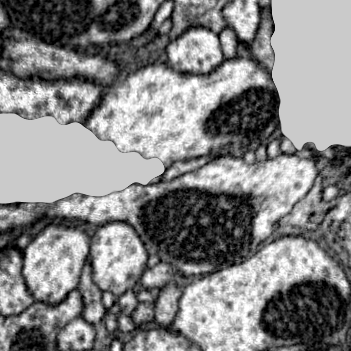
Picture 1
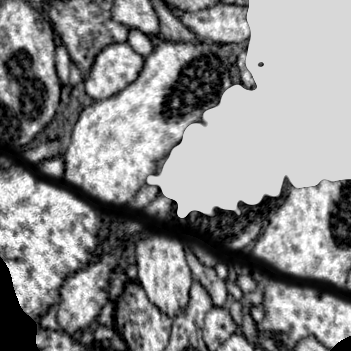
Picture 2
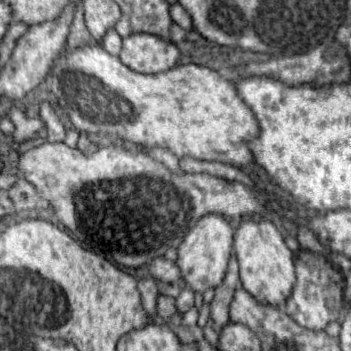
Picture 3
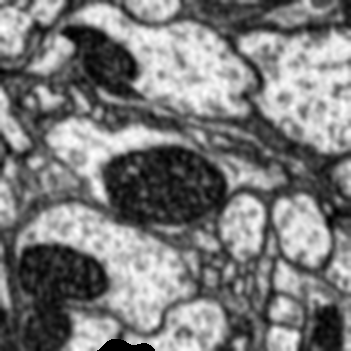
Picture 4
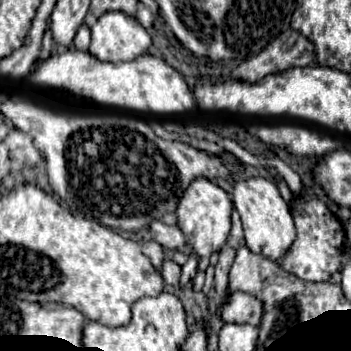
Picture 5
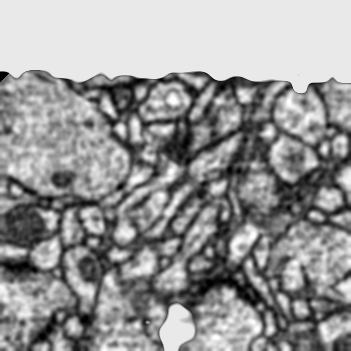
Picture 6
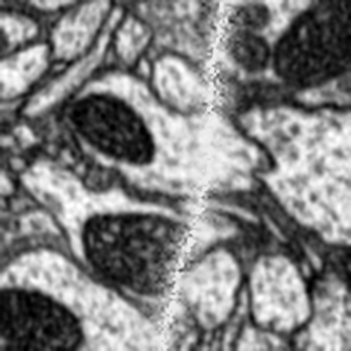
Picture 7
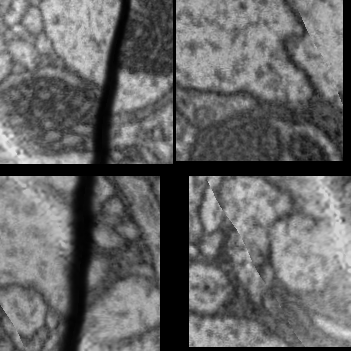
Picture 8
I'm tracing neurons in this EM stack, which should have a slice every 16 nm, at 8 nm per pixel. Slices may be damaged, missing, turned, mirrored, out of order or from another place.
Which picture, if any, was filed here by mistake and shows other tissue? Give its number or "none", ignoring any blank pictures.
6

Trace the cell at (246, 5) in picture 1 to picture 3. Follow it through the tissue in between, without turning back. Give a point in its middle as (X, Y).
(100, 12)

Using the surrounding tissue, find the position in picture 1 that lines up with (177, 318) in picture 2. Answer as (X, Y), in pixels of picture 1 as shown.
(41, 303)

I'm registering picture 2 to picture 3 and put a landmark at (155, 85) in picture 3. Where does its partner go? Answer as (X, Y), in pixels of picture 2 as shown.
(124, 104)

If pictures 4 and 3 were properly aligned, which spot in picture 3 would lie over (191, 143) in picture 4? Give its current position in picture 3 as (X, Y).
(161, 169)

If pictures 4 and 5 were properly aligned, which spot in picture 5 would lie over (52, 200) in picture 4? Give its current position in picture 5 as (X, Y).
(7, 187)

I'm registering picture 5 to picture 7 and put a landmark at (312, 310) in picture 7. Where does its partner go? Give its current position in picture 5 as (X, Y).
(295, 231)

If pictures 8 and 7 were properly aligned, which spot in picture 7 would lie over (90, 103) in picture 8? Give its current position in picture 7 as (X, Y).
(106, 265)

